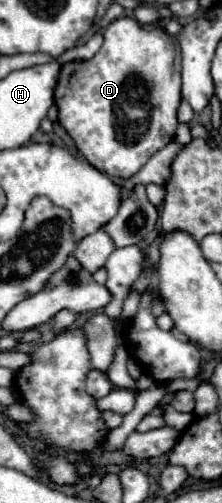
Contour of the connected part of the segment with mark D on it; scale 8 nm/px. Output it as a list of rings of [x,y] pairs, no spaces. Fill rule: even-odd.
[[[118,17],[104,29],[104,45],[92,59],[62,65],[56,87],[58,119],[88,163],[102,173],[110,173],[110,177],[128,179],[142,169],[156,151],[174,141],[178,127],[176,111],[180,105],[178,57],[180,47],[176,39],[164,29],[156,27],[146,31],[134,19]]]

